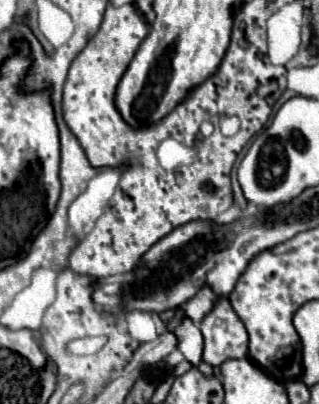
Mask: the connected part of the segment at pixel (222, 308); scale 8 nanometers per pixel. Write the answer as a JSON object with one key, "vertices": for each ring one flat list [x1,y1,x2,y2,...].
{"vertices":[[226,296,218,298,212,312,200,322,200,330,204,336,202,360,206,364,216,368,228,358,248,356,246,328]]}

